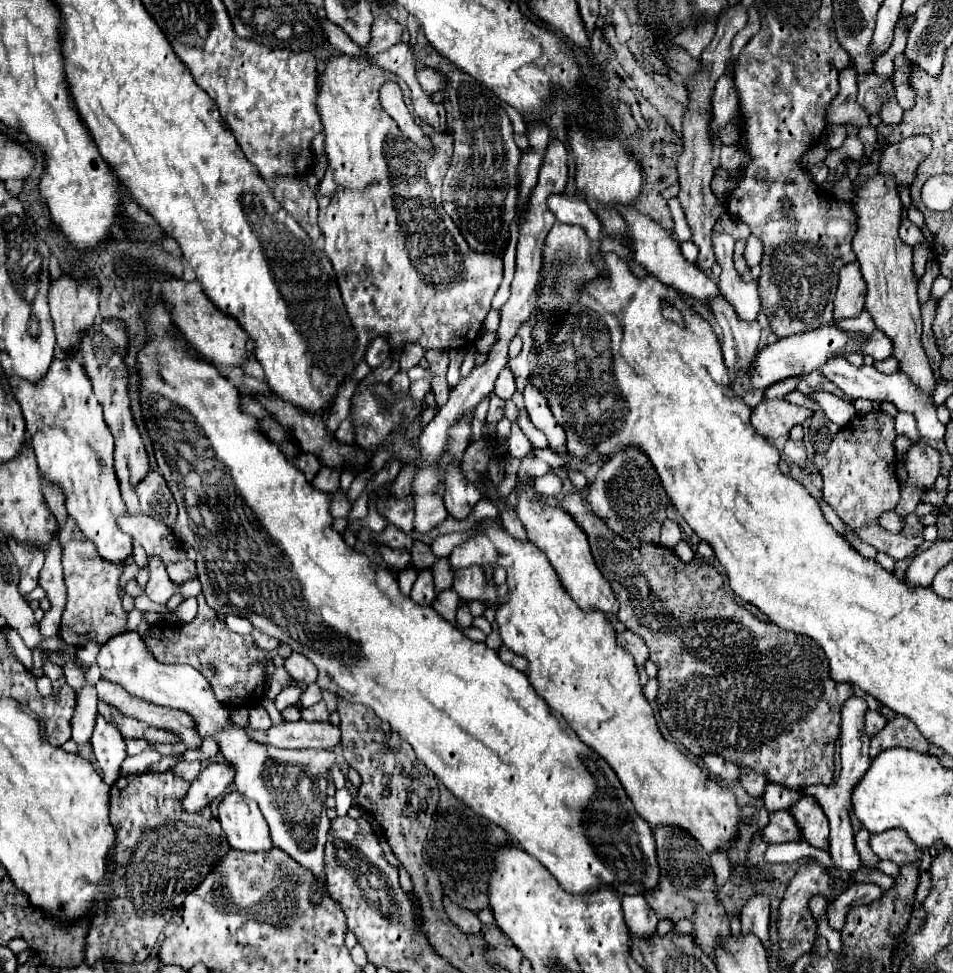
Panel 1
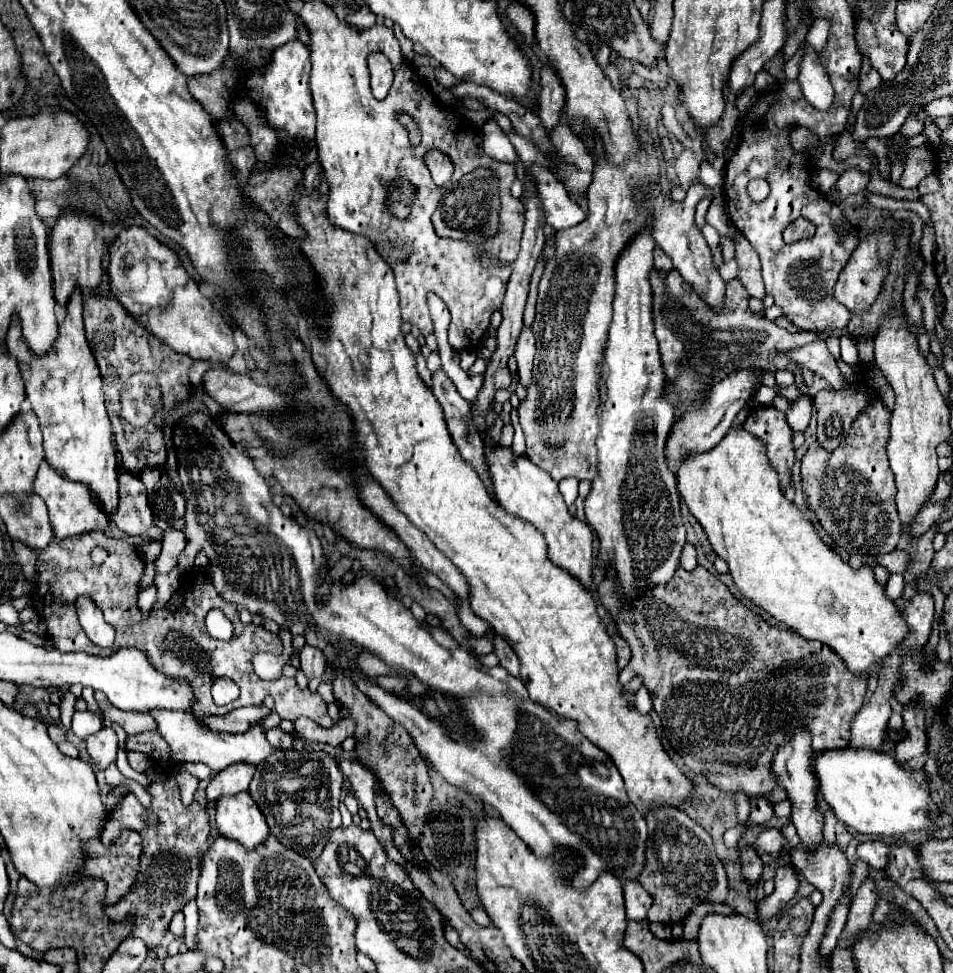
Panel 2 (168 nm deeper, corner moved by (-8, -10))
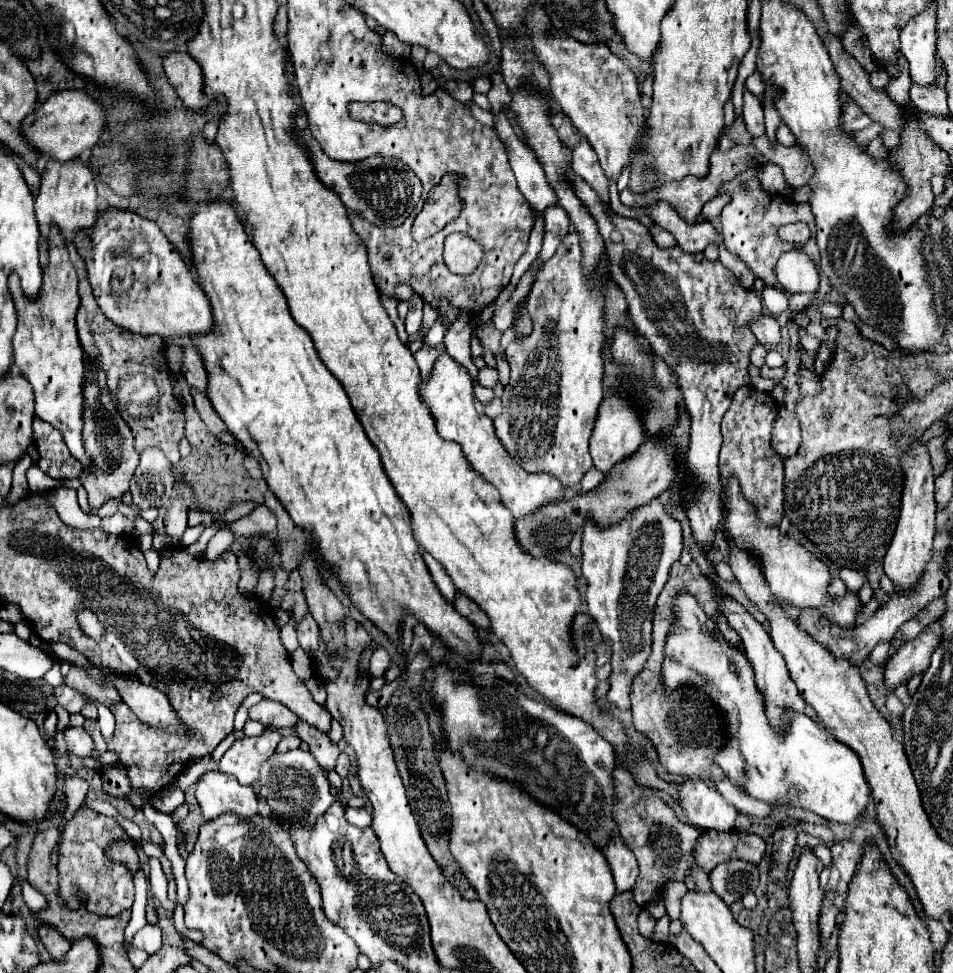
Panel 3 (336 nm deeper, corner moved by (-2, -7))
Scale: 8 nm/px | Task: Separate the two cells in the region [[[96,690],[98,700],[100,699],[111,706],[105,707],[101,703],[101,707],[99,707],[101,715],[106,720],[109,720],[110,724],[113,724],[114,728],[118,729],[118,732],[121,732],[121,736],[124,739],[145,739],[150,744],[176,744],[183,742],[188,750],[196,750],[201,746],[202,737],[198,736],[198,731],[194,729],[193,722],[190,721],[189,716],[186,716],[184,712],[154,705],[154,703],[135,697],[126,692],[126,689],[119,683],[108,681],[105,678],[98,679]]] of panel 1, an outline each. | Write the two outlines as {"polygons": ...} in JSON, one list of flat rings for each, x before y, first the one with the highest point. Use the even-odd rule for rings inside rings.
{"polygons":[[[99,678,96,682,98,700,110,705,117,712,136,721,142,721,156,729,164,729,177,734,186,748,196,750,201,746,202,737,198,736,189,716,179,710,154,705,149,701,135,697,114,681]],[[101,703,99,707,101,715,106,720,109,720,110,724,113,724,114,728,118,729,118,732,121,732,121,736,124,739,134,738,134,739,145,739,150,744,153,743,179,743,181,738,175,733,170,731,164,731,164,729,156,729,150,725,142,723,142,721,136,721,131,717,126,717,120,712,117,712,117,709,113,707,105,707]]]}

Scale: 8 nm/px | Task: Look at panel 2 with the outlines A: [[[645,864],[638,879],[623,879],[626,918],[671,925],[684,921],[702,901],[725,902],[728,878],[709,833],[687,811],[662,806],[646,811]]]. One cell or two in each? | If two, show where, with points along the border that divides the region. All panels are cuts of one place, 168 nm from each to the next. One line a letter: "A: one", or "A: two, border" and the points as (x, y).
A: two, border (638, 879), (640, 884), (649, 893), (652, 901), (646, 912), (646, 918)

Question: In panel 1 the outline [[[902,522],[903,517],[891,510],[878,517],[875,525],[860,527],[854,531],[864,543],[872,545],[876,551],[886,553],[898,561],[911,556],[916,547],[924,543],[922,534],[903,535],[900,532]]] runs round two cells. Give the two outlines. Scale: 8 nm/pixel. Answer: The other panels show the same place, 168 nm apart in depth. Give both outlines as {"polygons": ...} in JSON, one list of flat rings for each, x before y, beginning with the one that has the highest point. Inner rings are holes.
{"polygons":[[[894,510,883,513,878,517,876,525,880,525,891,534,899,534,902,529,903,517,897,515]],[[876,524,860,527,860,529,854,531,864,543,872,545,876,551,886,553,897,561,908,558,913,554,916,547,924,543,922,534,918,536,906,536,901,532,891,534]]]}

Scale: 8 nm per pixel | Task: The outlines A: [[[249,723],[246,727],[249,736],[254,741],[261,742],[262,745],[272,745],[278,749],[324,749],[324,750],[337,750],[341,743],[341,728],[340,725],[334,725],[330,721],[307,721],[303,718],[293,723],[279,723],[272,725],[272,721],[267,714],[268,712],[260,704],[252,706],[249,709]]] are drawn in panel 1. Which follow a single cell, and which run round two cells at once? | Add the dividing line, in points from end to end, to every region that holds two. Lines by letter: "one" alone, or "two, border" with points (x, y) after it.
A: two, border (248, 725), (256, 730), (267, 729), (272, 726)

